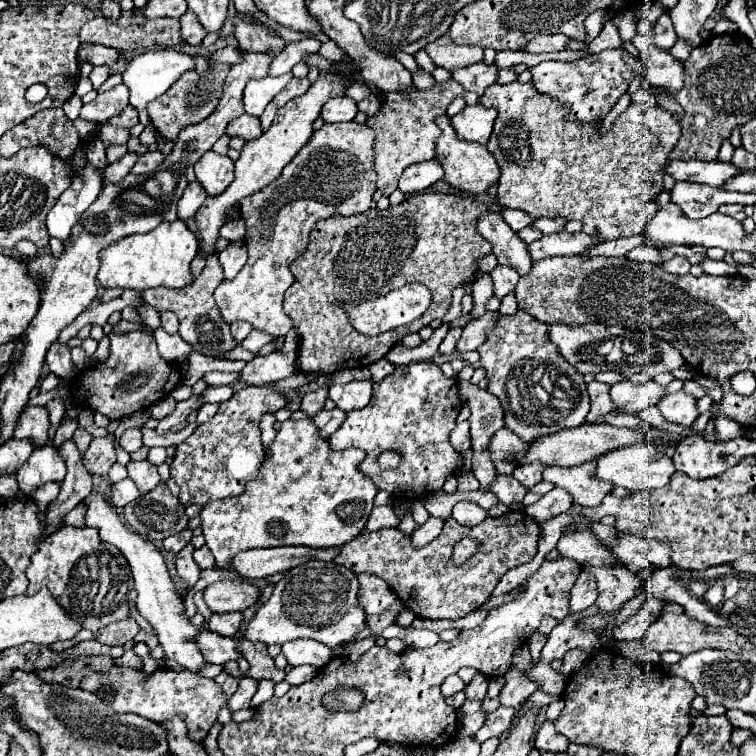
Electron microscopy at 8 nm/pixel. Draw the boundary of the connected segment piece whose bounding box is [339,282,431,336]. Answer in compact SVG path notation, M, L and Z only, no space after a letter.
M413 282L413 284L401 286L399 290L391 290L385 296L377 296L373 300L365 300L365 302L343 302L339 306L347 312L351 326L359 334L377 336L377 334L383 334L387 330L405 326L405 324L421 318L425 314L425 310L429 308L429 304L431 304L431 292L429 292L429 288L423 286L423 284L419 284L419 282Z

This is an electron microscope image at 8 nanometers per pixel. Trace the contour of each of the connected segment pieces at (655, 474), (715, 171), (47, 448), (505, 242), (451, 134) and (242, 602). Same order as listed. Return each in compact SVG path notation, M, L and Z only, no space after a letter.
M635 444L631 448L619 448L619 452L611 452L597 460L597 478L611 482L613 486L623 486L633 492L657 490L669 484L675 474L675 466L671 460L671 452L657 450L653 444Z
M671 160L663 166L663 174L669 174L675 180L707 184L713 188L723 186L739 170L731 162L703 162L703 160Z
M51 444L35 448L35 452L27 458L27 462L17 472L19 490L25 496L31 496L45 482L63 482L65 478L65 460L59 450Z
M489 212L487 216L481 216L479 234L485 236L487 242L493 246L493 254L497 256L499 264L511 266L519 272L519 276L527 276L533 268L533 258L527 252L527 244L513 232L499 212Z
M447 114L437 116L435 124L441 128L441 136L435 142L435 154L437 154L435 160L443 166L443 172L445 172L443 180L447 184L451 184L453 188L459 188L459 190L469 192L469 194L481 194L481 192L489 190L489 186L499 180L501 170L495 164L495 158L487 152L487 148L481 144L471 144L467 140L457 138L455 128L451 126L451 120Z
M221 580L211 584L203 596L211 612L243 612L259 602L261 588L243 580Z

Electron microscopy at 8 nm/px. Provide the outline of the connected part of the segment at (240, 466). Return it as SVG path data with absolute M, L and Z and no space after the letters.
M245 386L237 390L231 400L219 404L219 412L209 422L199 424L195 432L177 446L171 462L171 478L179 486L179 502L183 506L205 506L213 500L239 496L245 490L245 484L257 476L265 460L259 430L261 416L277 412L279 402L285 402L287 406L289 400L271 386Z

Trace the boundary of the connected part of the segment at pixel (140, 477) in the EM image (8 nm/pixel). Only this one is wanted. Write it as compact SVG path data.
M143 460L143 462L129 462L127 464L127 470L129 470L129 478L137 484L137 488L147 494L151 492L153 488L159 486L161 478L159 478L159 472L157 472L157 466L153 466L151 462Z

